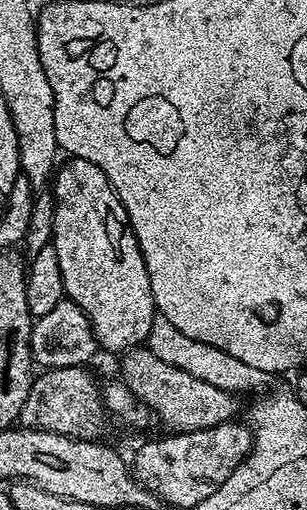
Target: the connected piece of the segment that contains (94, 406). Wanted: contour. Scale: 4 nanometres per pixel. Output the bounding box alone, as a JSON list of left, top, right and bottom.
[23,368,107,442]

